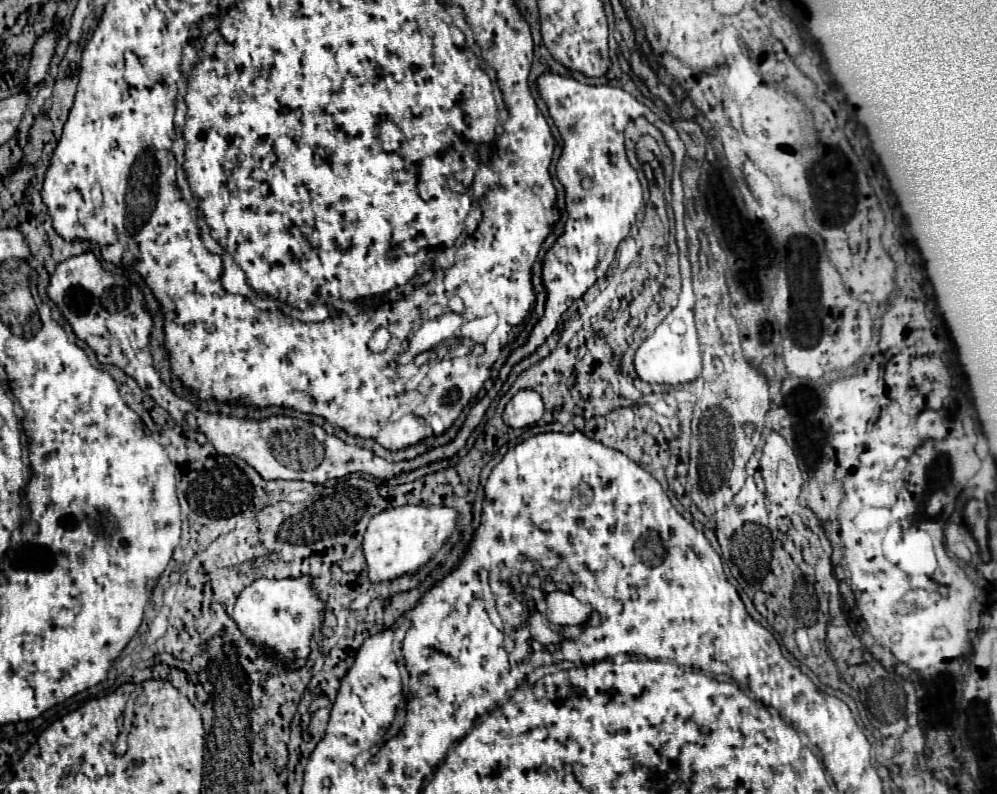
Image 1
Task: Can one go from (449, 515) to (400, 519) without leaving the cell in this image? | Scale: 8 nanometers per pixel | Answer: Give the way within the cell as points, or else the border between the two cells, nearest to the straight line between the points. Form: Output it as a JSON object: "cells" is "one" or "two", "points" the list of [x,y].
{"cells":"one","points":[[424,515]]}

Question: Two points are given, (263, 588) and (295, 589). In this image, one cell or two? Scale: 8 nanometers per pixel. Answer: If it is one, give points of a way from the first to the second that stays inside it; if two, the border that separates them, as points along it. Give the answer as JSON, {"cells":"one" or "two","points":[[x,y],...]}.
{"cells":"one","points":[[279,593]]}

